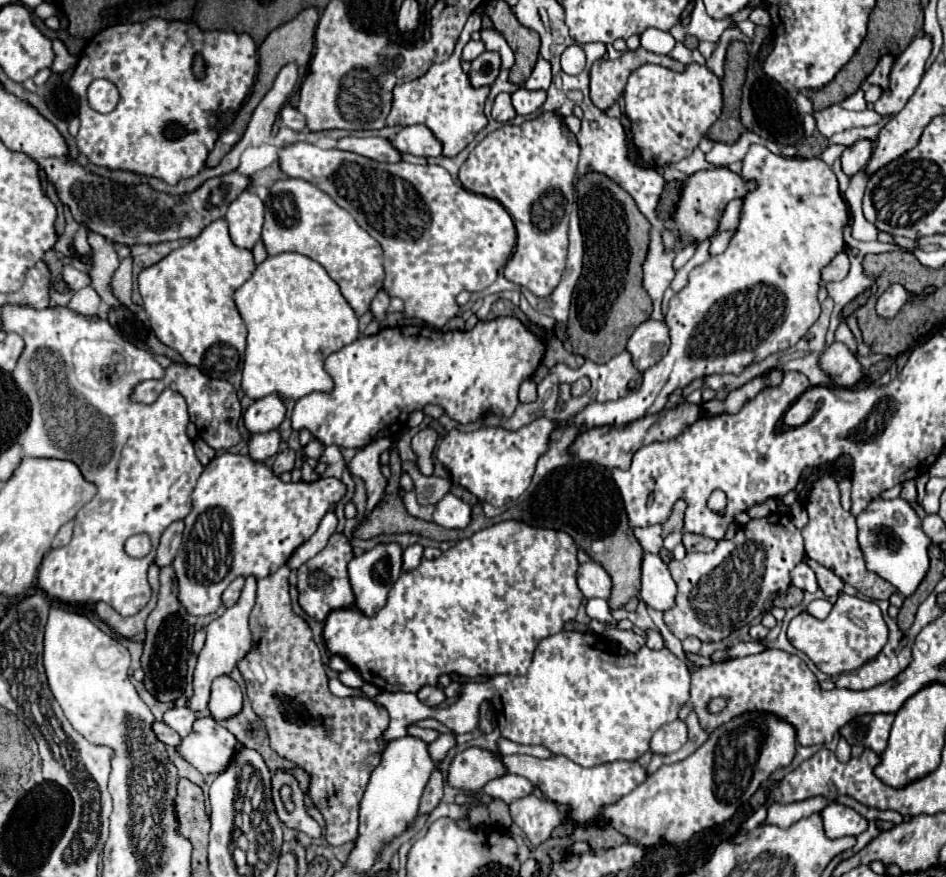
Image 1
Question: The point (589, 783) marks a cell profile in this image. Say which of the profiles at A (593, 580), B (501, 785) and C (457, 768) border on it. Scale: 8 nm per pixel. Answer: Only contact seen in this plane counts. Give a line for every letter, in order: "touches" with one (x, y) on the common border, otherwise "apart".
A: apart
B: touches (523, 776)
C: touches (504, 763)

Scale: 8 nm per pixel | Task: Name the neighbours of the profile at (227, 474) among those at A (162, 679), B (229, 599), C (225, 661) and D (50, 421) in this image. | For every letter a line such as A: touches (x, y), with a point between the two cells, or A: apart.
A: touches (176, 592)
B: touches (228, 586)
C: touches (252, 575)
D: touches (192, 492)

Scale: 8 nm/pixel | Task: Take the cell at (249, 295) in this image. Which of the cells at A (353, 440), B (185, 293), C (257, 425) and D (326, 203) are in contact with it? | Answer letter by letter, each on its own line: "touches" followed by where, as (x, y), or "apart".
A: touches (328, 373)
B: touches (241, 317)
C: touches (269, 395)
D: touches (326, 273)

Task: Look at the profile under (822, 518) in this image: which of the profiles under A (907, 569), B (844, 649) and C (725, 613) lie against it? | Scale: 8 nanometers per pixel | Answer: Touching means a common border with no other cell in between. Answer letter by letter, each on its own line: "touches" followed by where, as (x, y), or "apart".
A: touches (865, 561)
B: touches (867, 598)
C: touches (803, 542)

